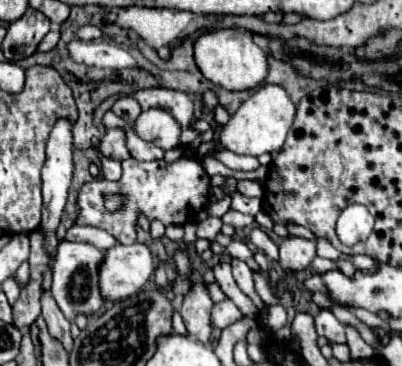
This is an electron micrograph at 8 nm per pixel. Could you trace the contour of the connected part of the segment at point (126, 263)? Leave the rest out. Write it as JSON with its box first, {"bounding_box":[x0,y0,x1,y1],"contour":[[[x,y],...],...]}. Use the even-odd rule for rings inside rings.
{"bounding_box":[99,243,155,303],"contour":[[[133,243],[133,245],[115,245],[107,249],[103,257],[103,265],[99,265],[99,293],[103,293],[103,301],[115,303],[119,299],[127,299],[135,295],[145,281],[153,275],[155,271],[155,261],[147,245],[143,243]]]}

